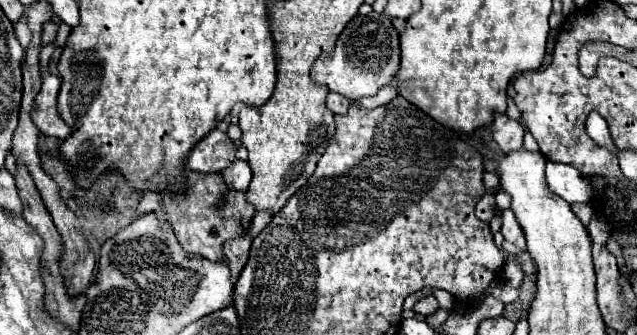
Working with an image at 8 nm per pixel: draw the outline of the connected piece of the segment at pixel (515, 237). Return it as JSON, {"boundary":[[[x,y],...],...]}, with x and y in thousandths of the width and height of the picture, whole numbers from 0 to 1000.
{"boundary":[[[791,624],[791,630],[785,630],[785,648],[788,648],[785,696],[791,701],[791,713],[801,719],[801,725],[807,725],[816,743],[826,743],[826,719],[823,719],[823,701],[819,701],[819,678],[810,660],[807,636],[801,624]]]}

